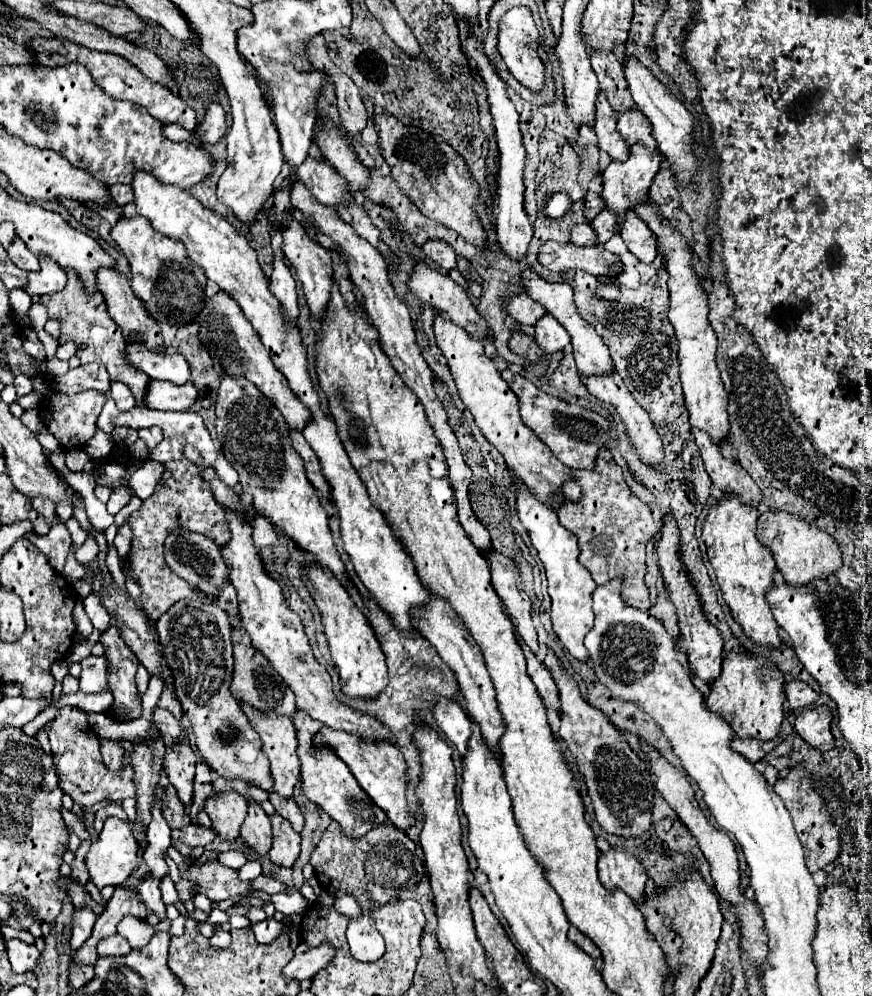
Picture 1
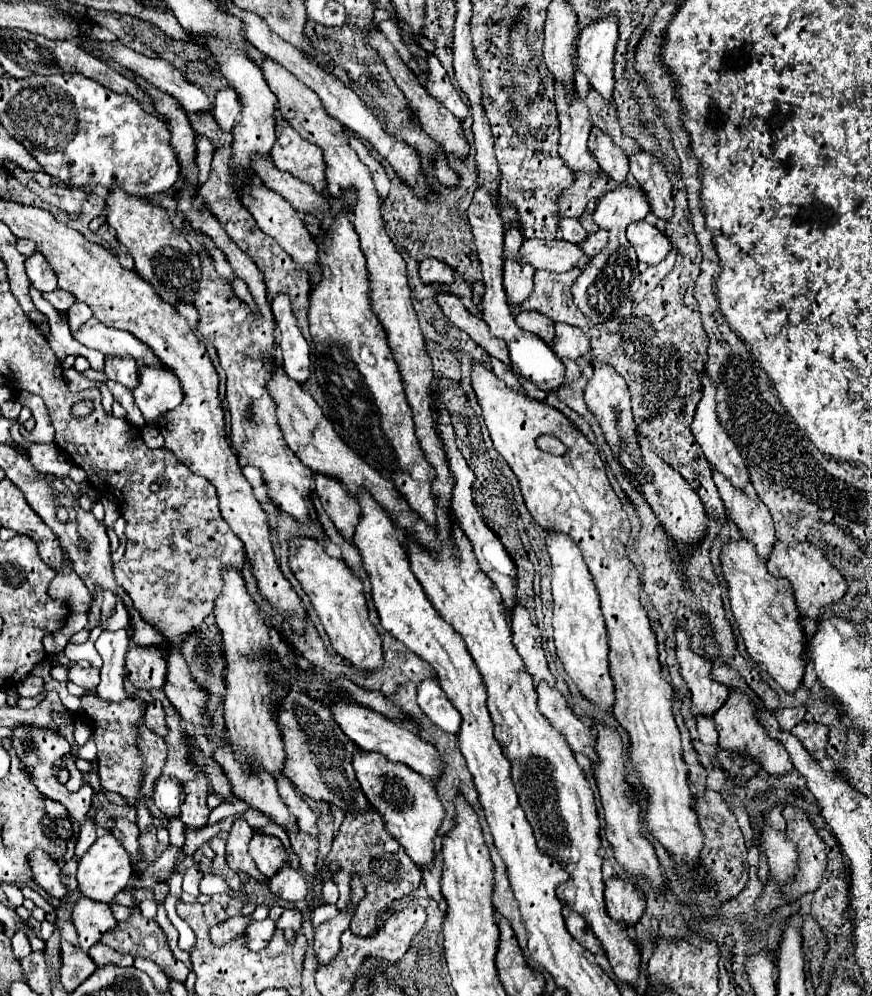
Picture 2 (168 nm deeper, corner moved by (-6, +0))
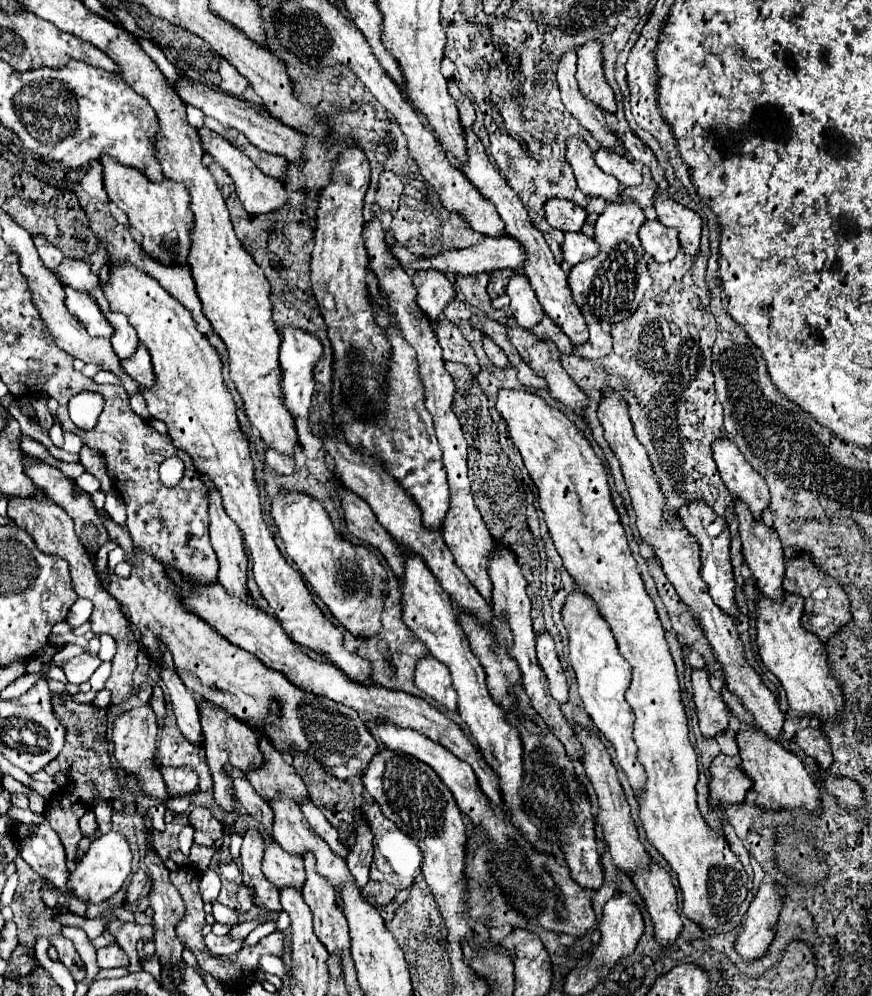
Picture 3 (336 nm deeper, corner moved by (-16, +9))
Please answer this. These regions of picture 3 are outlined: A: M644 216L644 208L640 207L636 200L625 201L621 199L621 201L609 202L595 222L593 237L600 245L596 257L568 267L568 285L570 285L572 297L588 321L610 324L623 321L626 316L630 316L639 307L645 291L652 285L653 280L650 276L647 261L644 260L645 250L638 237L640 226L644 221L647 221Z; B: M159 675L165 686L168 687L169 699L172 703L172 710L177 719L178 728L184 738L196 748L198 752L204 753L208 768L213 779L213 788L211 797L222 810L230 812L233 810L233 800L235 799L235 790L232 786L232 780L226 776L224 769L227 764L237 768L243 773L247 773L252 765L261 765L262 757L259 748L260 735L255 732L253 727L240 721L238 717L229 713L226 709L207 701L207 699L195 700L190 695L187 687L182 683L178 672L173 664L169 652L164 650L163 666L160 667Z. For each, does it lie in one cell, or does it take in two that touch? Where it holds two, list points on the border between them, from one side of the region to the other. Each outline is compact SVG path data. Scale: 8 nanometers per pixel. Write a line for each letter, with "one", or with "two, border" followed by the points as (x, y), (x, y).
A: one
B: two, border (197, 700), (196, 704), (199, 712), (204, 752)

